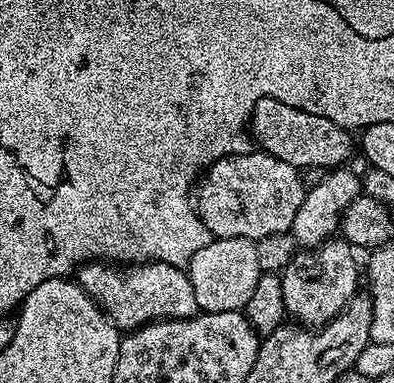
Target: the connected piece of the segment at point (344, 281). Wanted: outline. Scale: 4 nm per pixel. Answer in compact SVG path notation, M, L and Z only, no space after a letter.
M331 236L319 246L299 249L290 257L290 262L280 271L282 287L284 288L284 308L287 315L297 325L307 328L321 328L331 322L337 314L349 306L354 295L359 293L358 286L358 262L354 259L355 247L351 246L341 236Z

